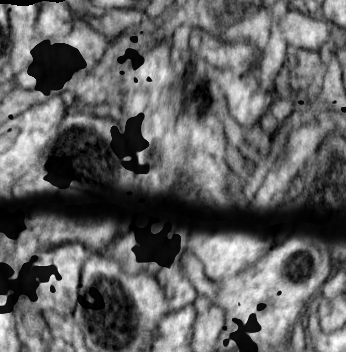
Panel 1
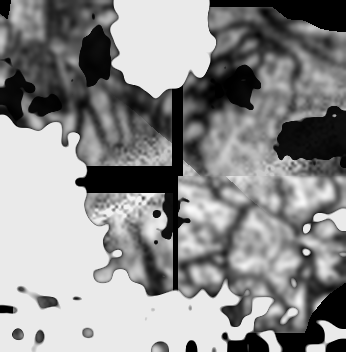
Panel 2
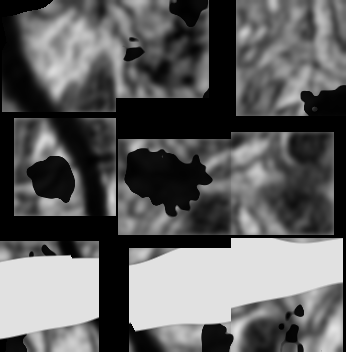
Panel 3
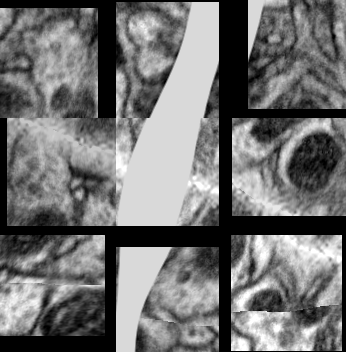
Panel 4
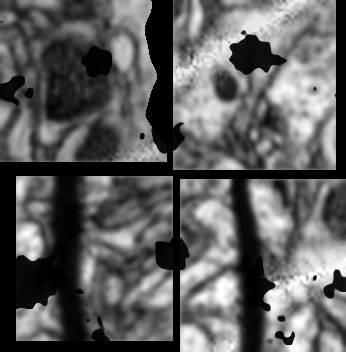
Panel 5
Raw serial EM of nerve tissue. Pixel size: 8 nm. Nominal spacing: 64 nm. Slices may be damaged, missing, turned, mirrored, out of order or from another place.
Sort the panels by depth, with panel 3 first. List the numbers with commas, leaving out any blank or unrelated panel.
3, 4, 1, 2, 5

